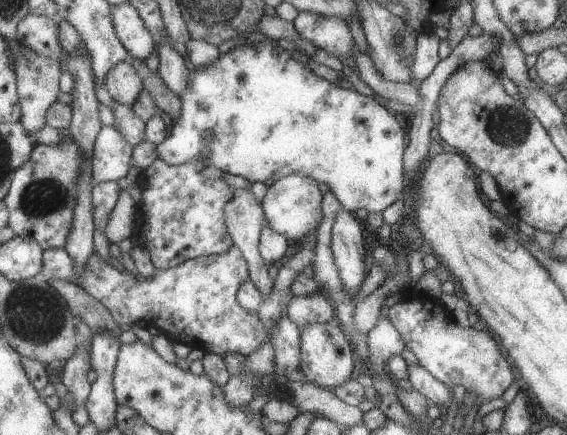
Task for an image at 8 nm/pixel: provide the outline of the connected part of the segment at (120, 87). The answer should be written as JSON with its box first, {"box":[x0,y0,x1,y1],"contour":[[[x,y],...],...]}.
{"box":[105,60,145,107],"contour":[[[129,60],[114,66],[106,77],[105,83],[115,101],[131,107],[139,100],[145,88],[143,78],[140,78],[139,72]]]}

